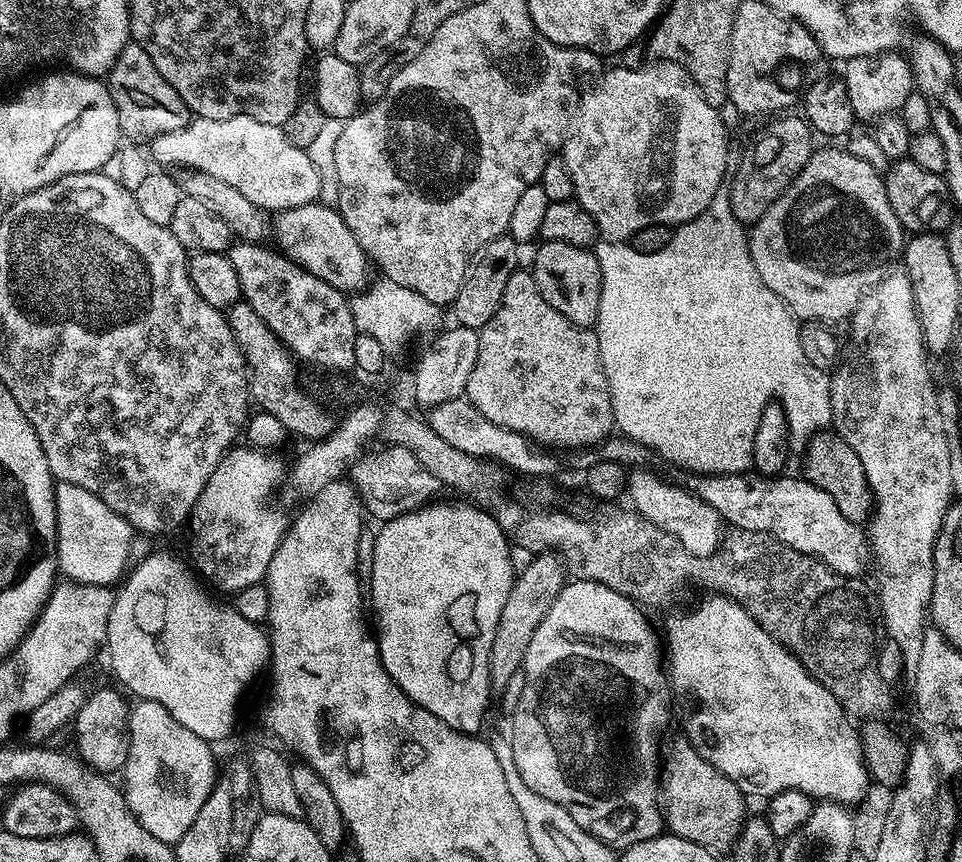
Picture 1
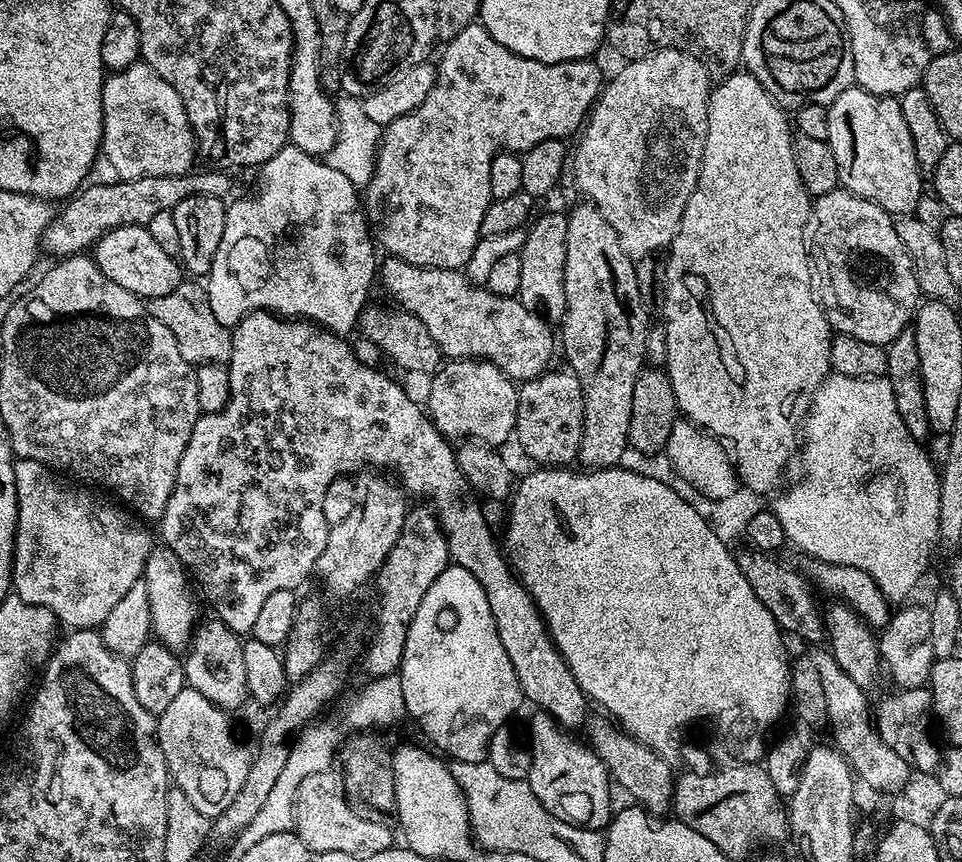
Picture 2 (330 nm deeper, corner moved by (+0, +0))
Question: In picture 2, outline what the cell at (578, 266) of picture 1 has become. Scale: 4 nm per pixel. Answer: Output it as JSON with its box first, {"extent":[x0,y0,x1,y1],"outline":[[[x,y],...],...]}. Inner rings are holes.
{"extent":[518,212,567,322],"outline":[[[544,212],[531,221],[525,244],[520,248],[522,286],[518,298],[526,310],[549,322],[559,322],[566,314],[566,226],[567,215]]]}

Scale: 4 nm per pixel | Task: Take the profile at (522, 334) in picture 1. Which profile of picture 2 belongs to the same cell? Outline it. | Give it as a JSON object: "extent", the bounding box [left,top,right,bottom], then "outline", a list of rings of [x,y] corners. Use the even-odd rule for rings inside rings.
{"extent":[515,370,584,466],"outline":[[[549,370],[532,380],[525,380],[519,385],[520,405],[516,415],[515,443],[520,443],[520,448],[535,463],[540,466],[568,466],[577,459],[580,450],[580,439],[584,429],[584,395],[582,386],[578,382],[576,373],[571,370],[555,372]]]}

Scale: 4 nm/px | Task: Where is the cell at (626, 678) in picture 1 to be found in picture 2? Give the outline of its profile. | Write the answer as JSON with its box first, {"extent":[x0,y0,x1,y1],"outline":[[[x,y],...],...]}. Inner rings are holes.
{"extent":[527,711,614,829],"outline":[[[537,711],[535,715],[530,731],[532,765],[527,781],[538,802],[542,802],[542,806],[554,814],[554,818],[567,824],[579,828],[607,829],[614,815],[613,785],[610,783],[608,768],[583,739],[575,740],[572,737],[575,735],[561,728],[553,716],[542,711]]]}

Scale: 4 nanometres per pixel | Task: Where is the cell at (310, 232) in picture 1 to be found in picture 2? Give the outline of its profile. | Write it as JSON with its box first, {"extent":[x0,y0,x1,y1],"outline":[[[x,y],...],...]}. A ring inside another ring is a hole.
{"extent":[378,256,558,382],"outline":[[[396,256],[379,265],[378,280],[405,312],[414,314],[430,332],[430,338],[445,357],[453,360],[486,359],[510,379],[523,382],[549,371],[558,340],[549,321],[526,310],[516,296],[499,296],[474,284],[463,271],[454,268],[423,268]]]}

